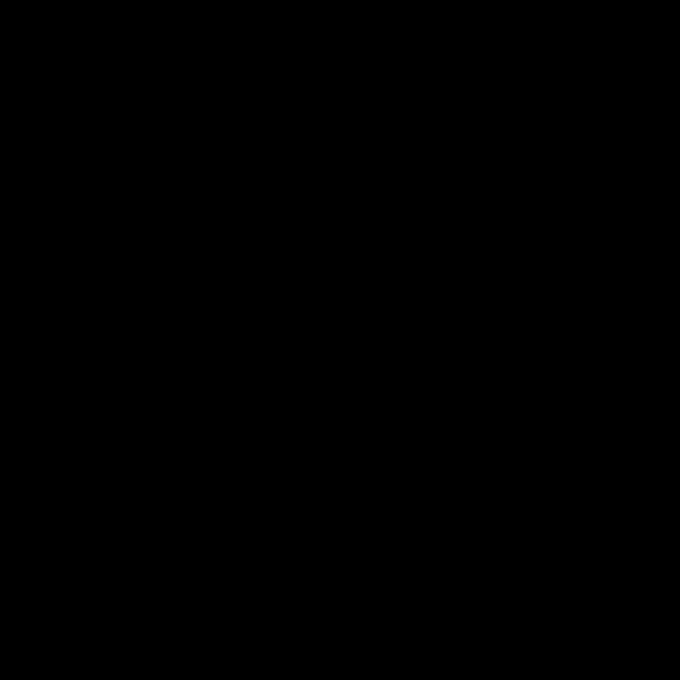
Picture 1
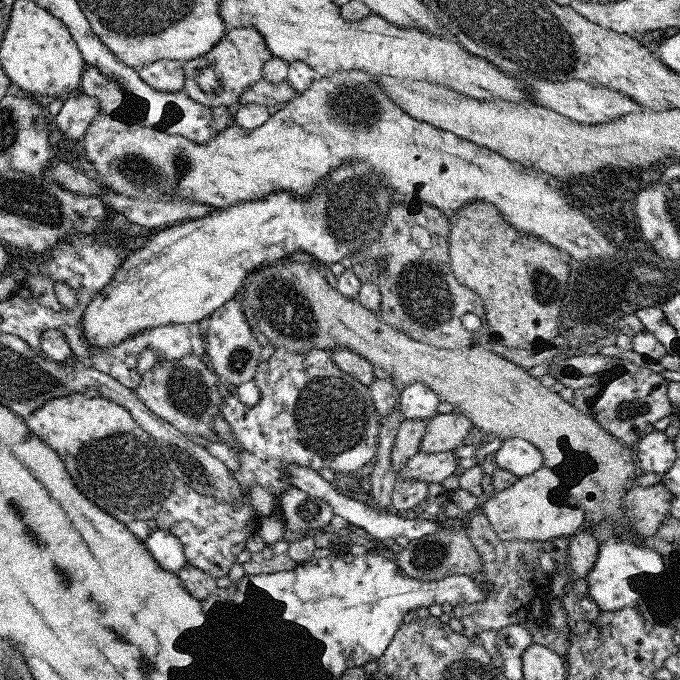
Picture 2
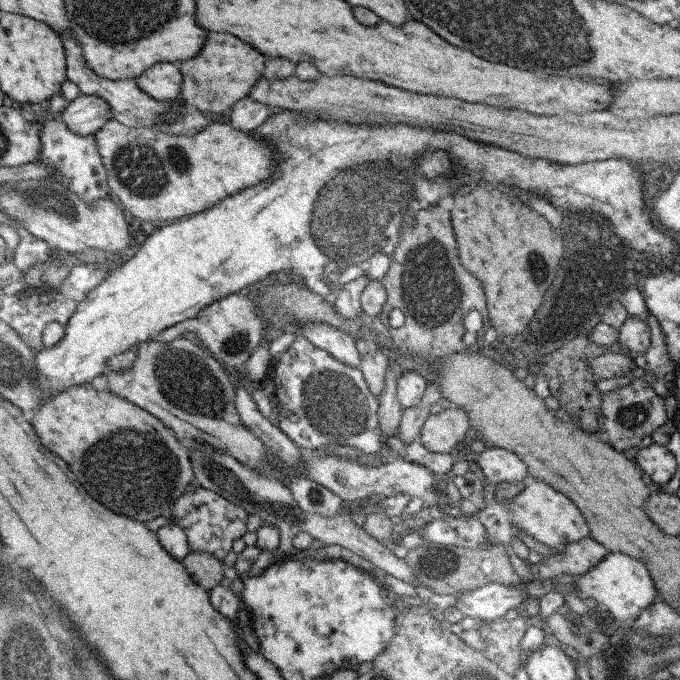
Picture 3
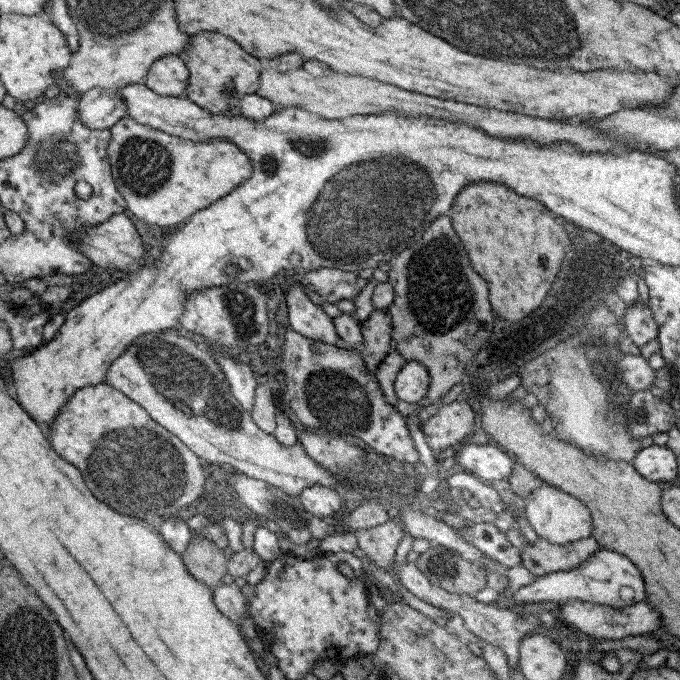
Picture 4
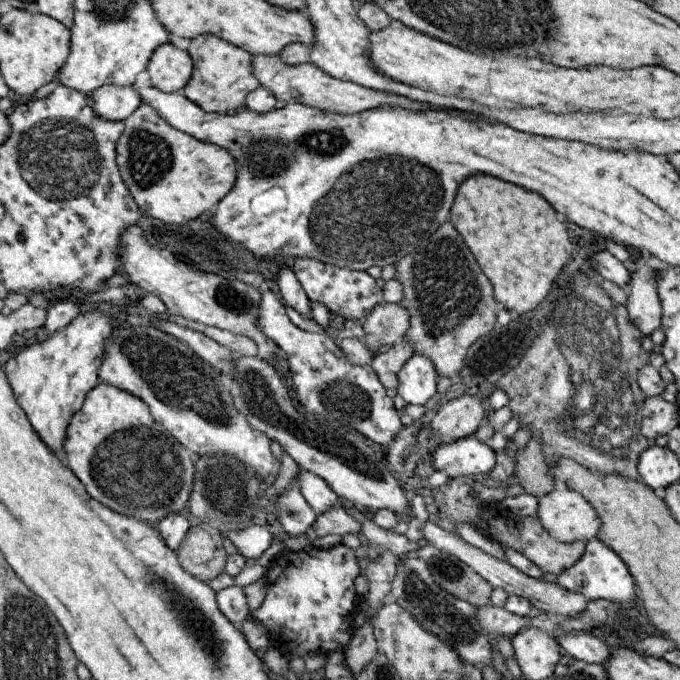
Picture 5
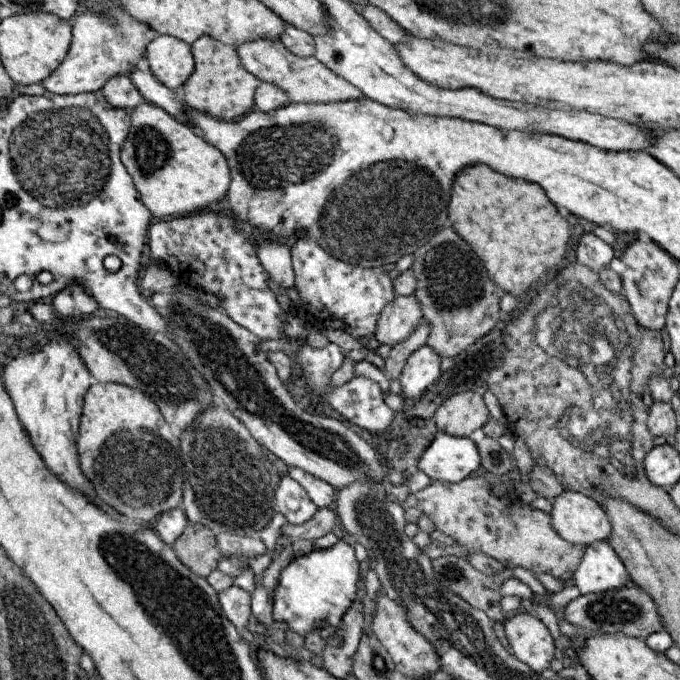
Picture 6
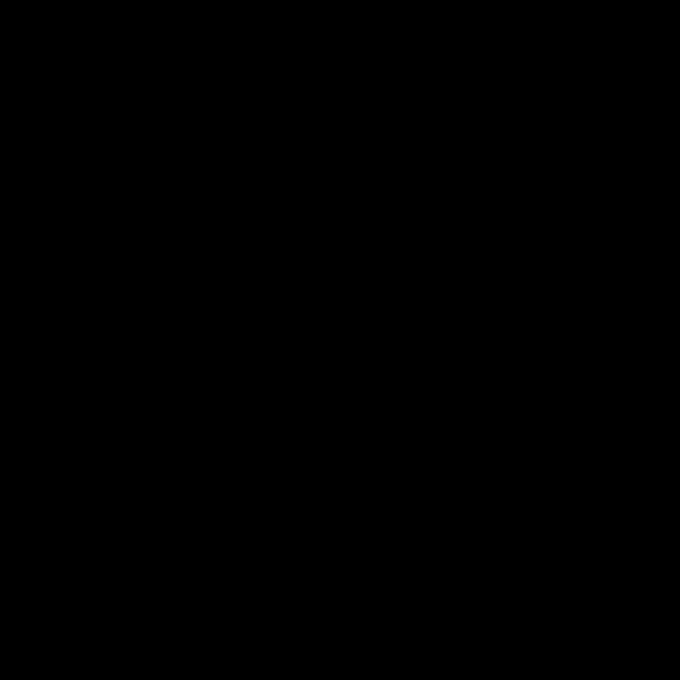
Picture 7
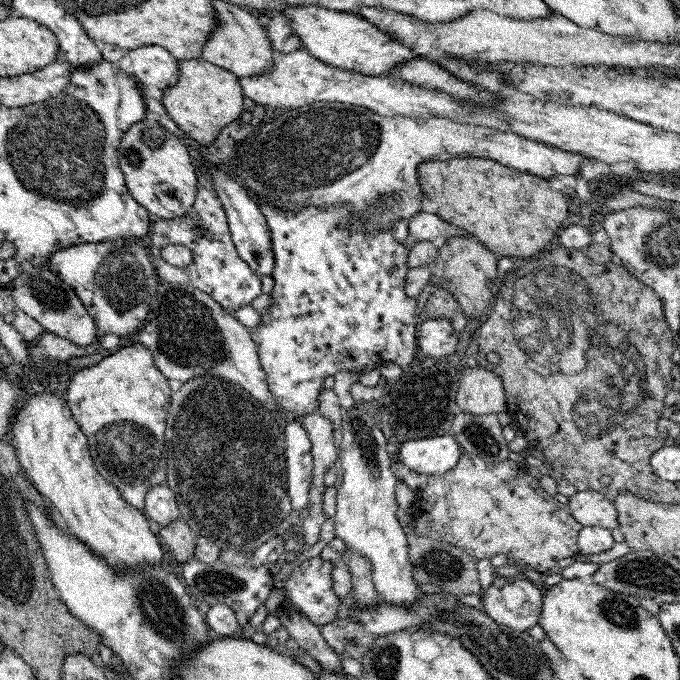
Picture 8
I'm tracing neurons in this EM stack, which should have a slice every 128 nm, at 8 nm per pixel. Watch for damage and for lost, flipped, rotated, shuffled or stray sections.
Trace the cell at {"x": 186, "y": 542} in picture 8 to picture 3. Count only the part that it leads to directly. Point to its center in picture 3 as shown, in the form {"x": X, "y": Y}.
{"x": 208, "y": 570}

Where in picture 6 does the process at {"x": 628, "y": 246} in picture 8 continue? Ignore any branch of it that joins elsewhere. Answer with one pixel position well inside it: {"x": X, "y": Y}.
{"x": 651, "y": 274}

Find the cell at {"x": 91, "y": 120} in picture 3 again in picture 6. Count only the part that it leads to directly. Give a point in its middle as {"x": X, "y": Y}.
{"x": 120, "y": 92}

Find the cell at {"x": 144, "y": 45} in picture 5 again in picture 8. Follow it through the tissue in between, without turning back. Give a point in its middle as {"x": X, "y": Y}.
{"x": 16, "y": 92}

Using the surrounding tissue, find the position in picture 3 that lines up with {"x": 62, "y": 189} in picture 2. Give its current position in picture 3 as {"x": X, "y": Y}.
{"x": 69, "y": 185}

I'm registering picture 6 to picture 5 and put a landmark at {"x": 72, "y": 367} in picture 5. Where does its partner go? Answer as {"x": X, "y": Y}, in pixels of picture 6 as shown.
{"x": 72, "y": 367}

